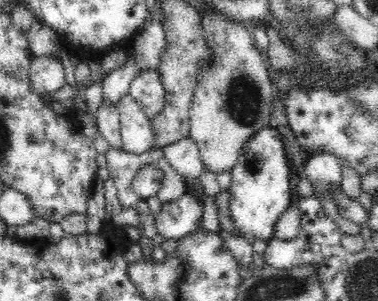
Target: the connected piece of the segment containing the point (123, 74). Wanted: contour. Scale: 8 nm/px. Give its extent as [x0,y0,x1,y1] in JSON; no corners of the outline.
[102,50,141,107]

